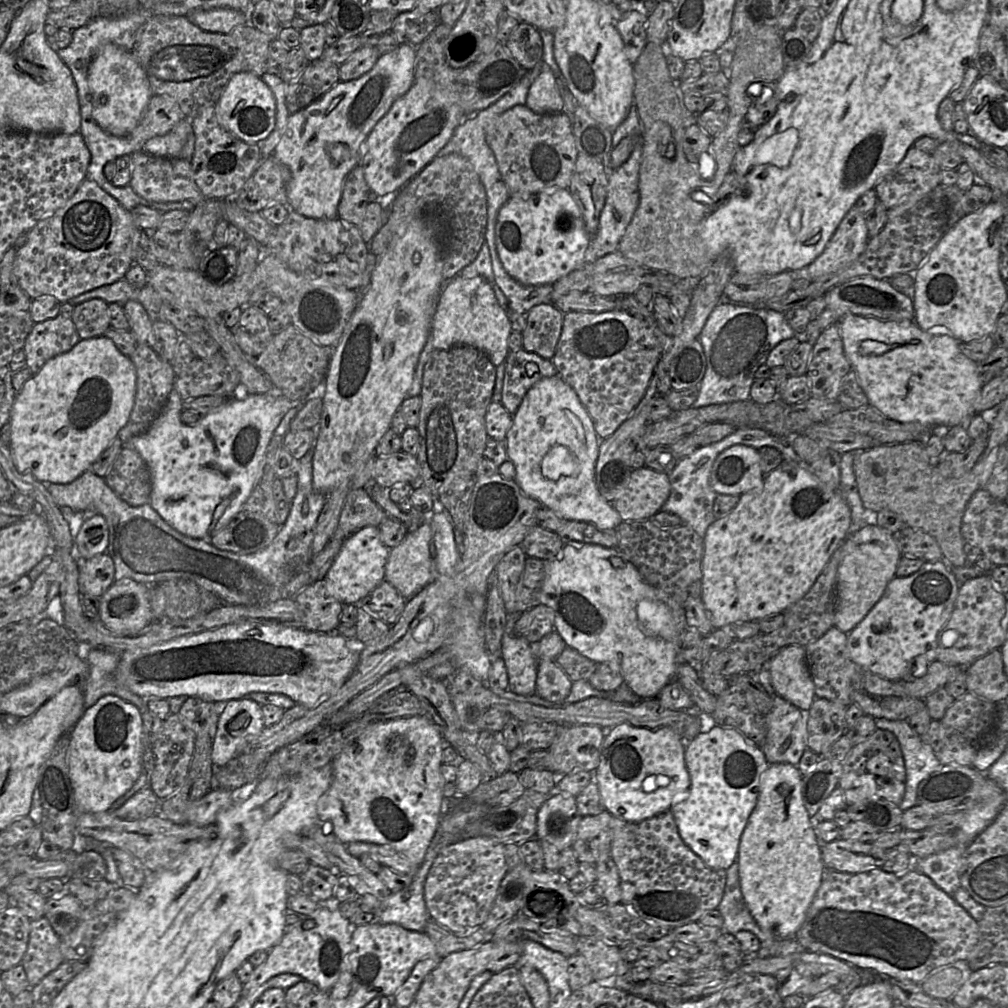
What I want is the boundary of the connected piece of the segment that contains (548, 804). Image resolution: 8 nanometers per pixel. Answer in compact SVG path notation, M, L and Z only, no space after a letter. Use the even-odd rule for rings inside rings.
M555 792L549 795L548 799L538 809L536 838L540 842L554 845L558 851L572 847L581 818L575 797L570 794Z

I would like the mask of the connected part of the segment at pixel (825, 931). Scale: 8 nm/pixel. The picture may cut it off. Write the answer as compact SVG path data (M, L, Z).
M881 868L857 874L826 870L795 938L807 951L833 956L881 977L920 984L940 968L971 959L978 942L979 928L977 921L952 896L914 868L901 875Z

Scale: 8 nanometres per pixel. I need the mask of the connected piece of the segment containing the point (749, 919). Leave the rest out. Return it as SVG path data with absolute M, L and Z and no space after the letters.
M737 860L726 870L726 886L718 910L724 918L723 931L725 932L735 935L739 931L750 931L758 936L763 948L769 948L774 941L779 939L773 932L762 929L752 916L742 894Z

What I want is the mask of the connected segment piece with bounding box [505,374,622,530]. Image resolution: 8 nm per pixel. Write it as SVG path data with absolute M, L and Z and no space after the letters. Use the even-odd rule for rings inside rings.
M555 375L552 377L545 377L536 382L525 394L519 408L512 415L512 425L508 430L505 438L505 446L506 453L508 459L513 463L516 475L515 482L518 484L522 492L535 500L537 500L541 506L546 507L552 510L557 516L562 518L563 520L573 520L573 521L581 521L594 524L598 529L601 530L610 530L616 529L622 519L619 513L615 510L613 504L607 502L599 493L596 482L595 482L595 466L596 461L599 455L599 445L600 438L598 437L592 418L587 412L584 405L581 403L578 395L573 390L571 386L569 386L560 375Z

